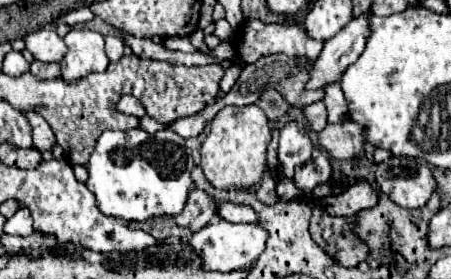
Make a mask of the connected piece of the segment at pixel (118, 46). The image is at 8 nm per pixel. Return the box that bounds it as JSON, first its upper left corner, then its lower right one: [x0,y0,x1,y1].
[105,37,123,61]

